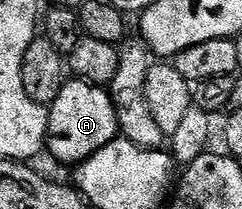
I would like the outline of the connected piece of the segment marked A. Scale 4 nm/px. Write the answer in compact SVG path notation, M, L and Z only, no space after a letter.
M70 78L63 85L63 93L49 107L49 138L47 140L48 154L53 154L61 163L80 165L85 159L91 158L101 151L113 139L118 138L117 109L113 104L113 96L104 86L89 83L86 79Z

